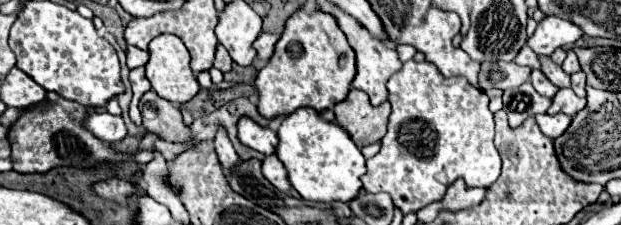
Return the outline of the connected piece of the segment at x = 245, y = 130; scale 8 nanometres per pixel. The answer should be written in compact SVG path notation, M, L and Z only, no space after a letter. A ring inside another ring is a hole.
M243 115L237 121L237 137L243 145L261 151L265 155L275 153L275 131L269 127L259 127L251 117Z

